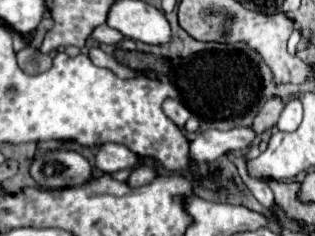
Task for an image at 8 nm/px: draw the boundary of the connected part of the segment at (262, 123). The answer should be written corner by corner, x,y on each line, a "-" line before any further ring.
280,98
268,100
266,106
260,110
260,114
254,118
254,124
250,124
250,128
256,134
262,134
262,132
270,130
276,124
276,120
278,120
278,116
280,116
282,110
284,110
284,102

